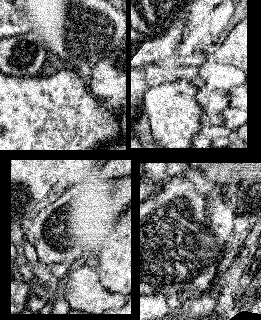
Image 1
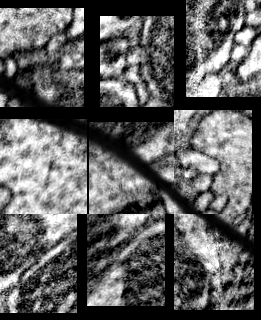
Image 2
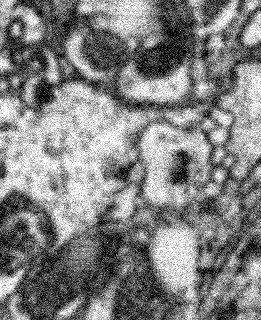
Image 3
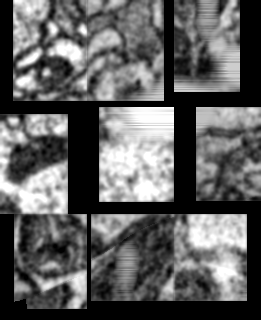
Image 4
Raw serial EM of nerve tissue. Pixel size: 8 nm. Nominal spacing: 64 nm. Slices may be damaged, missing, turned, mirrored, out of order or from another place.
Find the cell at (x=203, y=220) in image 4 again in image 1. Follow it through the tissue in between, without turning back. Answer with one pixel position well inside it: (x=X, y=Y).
(x=174, y=116)

